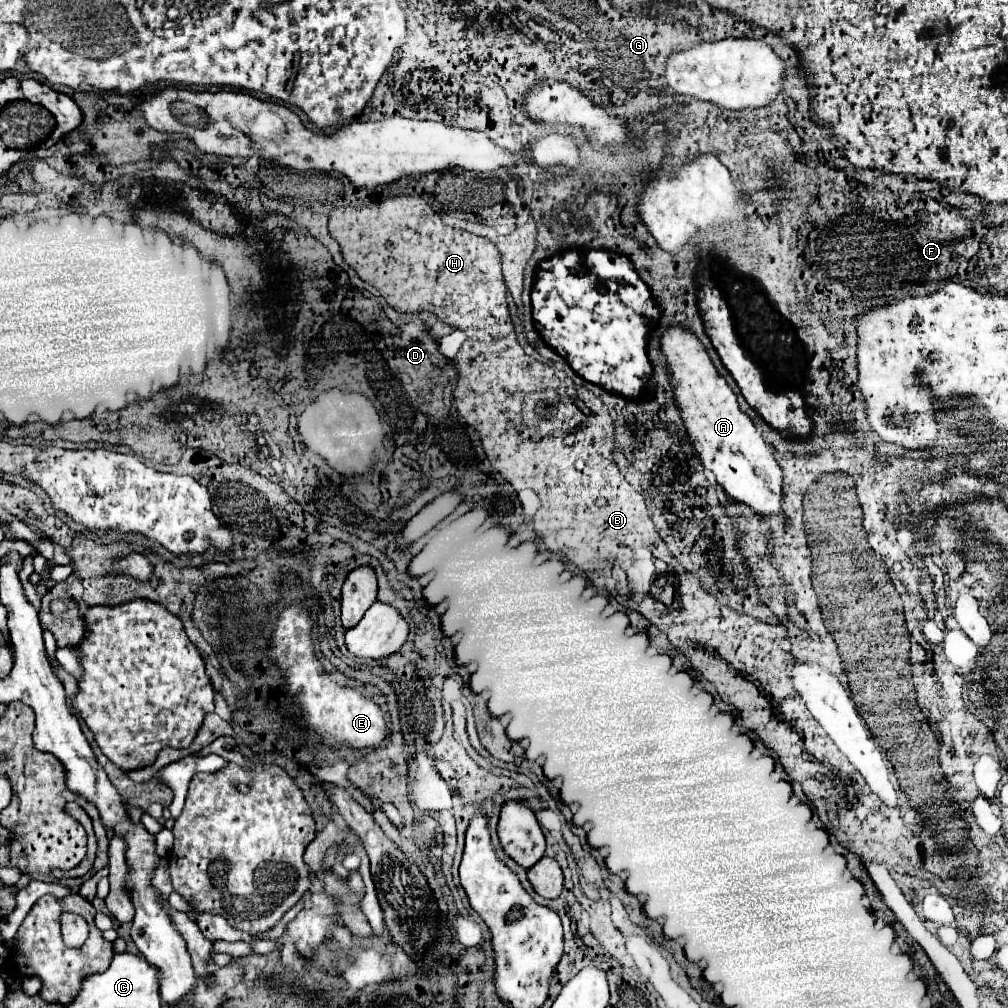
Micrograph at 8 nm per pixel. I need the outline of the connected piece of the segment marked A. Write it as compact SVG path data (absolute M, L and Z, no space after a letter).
M675 326L663 334L661 350L667 356L669 372L677 386L677 406L685 420L689 438L703 460L703 466L713 472L717 484L735 502L749 506L761 518L781 516L783 524L787 524L789 518L781 508L783 470L751 418L739 410L735 394L711 364L709 354L697 336Z

